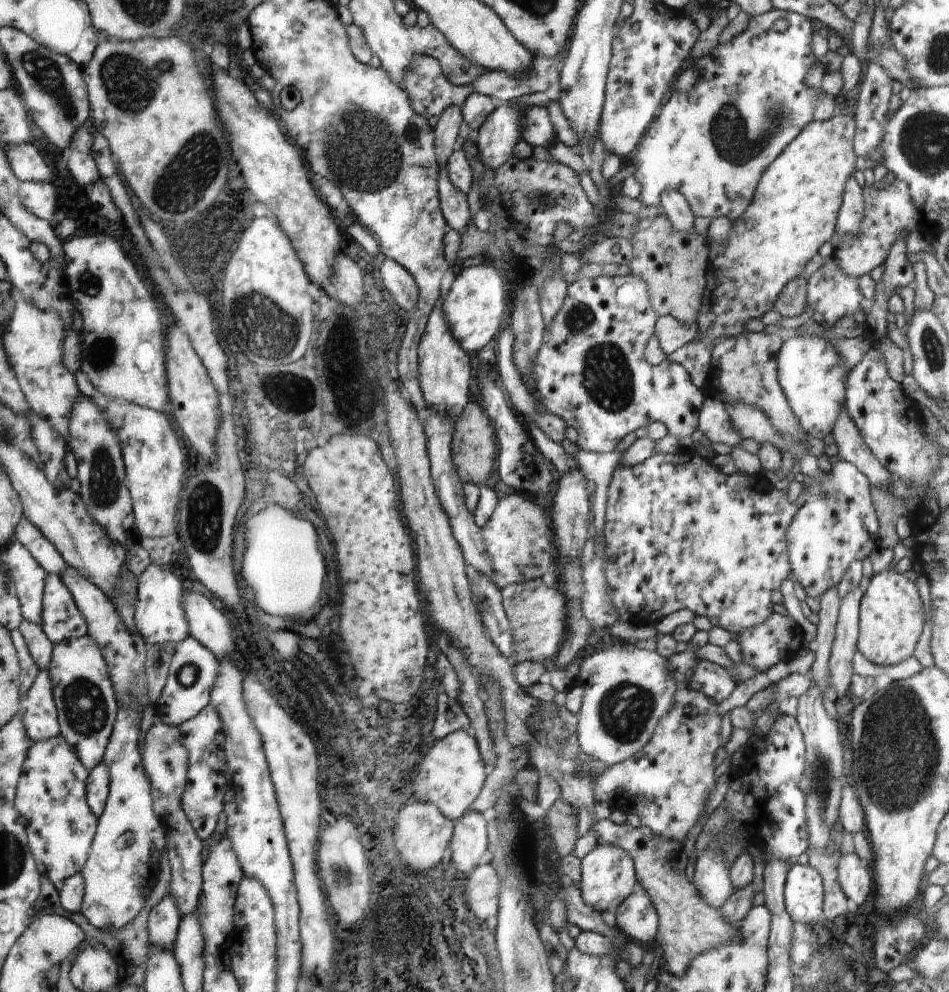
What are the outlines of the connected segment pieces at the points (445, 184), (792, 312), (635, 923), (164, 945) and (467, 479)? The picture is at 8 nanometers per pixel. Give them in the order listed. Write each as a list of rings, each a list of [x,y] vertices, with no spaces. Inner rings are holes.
[[[446,166],[440,167],[437,185],[440,208],[447,228],[455,230],[462,236],[470,224],[467,196],[449,181]]]
[[[807,276],[789,280],[776,299],[774,310],[782,317],[800,316],[807,306]]]
[[[636,882],[632,892],[623,903],[613,908],[618,930],[629,940],[646,942],[655,946],[658,915],[648,893]]]
[[[169,892],[156,906],[152,907],[147,918],[147,931],[150,946],[164,951],[173,948],[177,937],[177,930],[181,921],[176,901]]]
[[[469,402],[460,416],[457,416],[452,433],[451,451],[462,484],[486,485],[494,459],[497,458],[497,440],[494,431],[492,422],[486,416],[483,407],[480,408],[474,402]]]

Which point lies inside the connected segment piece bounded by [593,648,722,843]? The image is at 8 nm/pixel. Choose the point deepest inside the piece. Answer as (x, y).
(666, 784)

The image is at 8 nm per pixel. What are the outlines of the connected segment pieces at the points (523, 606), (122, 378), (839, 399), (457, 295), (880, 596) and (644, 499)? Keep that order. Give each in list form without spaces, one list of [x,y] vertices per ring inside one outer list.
[[[541,579],[509,584],[501,590],[502,606],[513,632],[513,656],[511,661],[534,661],[542,663],[557,656],[567,628],[565,596],[556,586],[548,587]]]
[[[82,236],[70,238],[63,244],[65,276],[68,279],[73,308],[80,313],[83,325],[78,368],[96,388],[113,399],[122,399],[158,412],[163,412],[169,400],[162,322],[150,298],[146,284],[136,274],[134,264],[124,256],[114,238]]]
[[[797,335],[783,342],[777,356],[777,377],[794,416],[809,435],[824,439],[830,434],[837,414],[845,406],[846,371],[835,348],[818,335]]]
[[[488,264],[464,268],[453,280],[443,300],[442,312],[449,324],[449,331],[466,353],[484,348],[498,335],[496,332],[500,328],[500,322],[506,310],[508,293],[506,284],[508,285],[509,282],[503,272]]]
[[[894,570],[873,575],[859,606],[857,650],[877,665],[897,665],[914,654],[924,626],[922,602],[914,581]]]
[[[689,450],[684,454],[678,453],[654,453],[650,455],[642,464],[633,467],[616,467],[608,487],[606,524],[604,525],[605,538],[605,579],[607,582],[607,594],[619,616],[628,616],[630,620],[640,620],[642,624],[642,612],[646,610],[648,618],[656,616],[668,616],[680,609],[691,610],[695,615],[706,616],[713,627],[720,627],[732,634],[739,634],[744,629],[754,628],[762,624],[768,618],[772,610],[772,600],[770,594],[772,590],[779,590],[781,582],[788,578],[791,572],[789,567],[789,554],[785,543],[785,532],[792,517],[798,508],[794,503],[788,502],[787,492],[779,491],[766,479],[764,472],[756,474],[736,472],[725,475],[716,466],[713,466],[708,459],[702,458],[698,452]]]

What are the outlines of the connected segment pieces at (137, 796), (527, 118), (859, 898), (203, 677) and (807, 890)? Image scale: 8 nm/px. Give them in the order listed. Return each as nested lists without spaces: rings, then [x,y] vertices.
[[[118,708],[103,760],[110,768],[110,794],[95,830],[86,866],[80,872],[86,881],[86,894],[78,912],[100,930],[118,931],[143,910],[160,876],[159,860],[167,844],[166,829],[156,818],[151,784],[144,775],[146,765],[142,764],[138,751],[140,722],[135,710]]]
[[[546,107],[523,108],[523,139],[533,147],[550,148],[557,140]]]
[[[855,852],[838,859],[837,873],[841,889],[849,900],[861,906],[870,898],[875,887],[872,871]]]
[[[188,635],[175,644],[175,651],[169,664],[169,673],[163,691],[156,700],[155,718],[168,726],[180,726],[188,719],[194,718],[206,705],[212,685],[219,671],[219,660],[215,654],[200,641]]]
[[[796,863],[788,869],[783,895],[786,912],[793,922],[810,925],[822,914],[823,880],[810,865]]]

